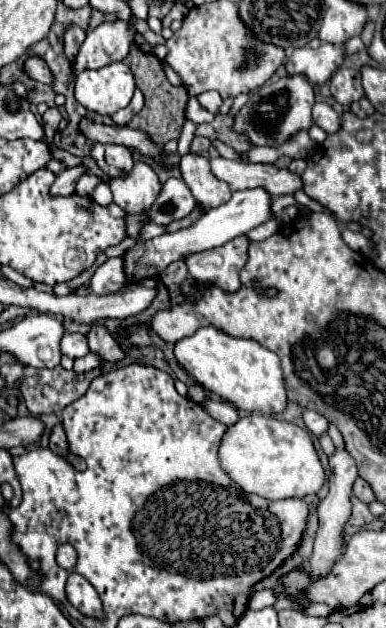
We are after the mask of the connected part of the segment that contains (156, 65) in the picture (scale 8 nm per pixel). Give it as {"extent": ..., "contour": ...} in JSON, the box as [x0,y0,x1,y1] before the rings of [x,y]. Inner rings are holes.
{"extent":[125,43,187,145],"contour":[[[131,43],[131,51],[125,59],[125,63],[129,65],[137,87],[141,89],[143,97],[145,97],[145,107],[131,119],[129,127],[137,127],[137,129],[145,129],[149,133],[149,137],[157,143],[157,145],[165,145],[171,139],[179,139],[183,121],[185,121],[185,105],[187,105],[187,91],[185,87],[173,87],[163,71],[163,63],[153,55],[153,53],[145,53],[137,47],[137,43]]]}

